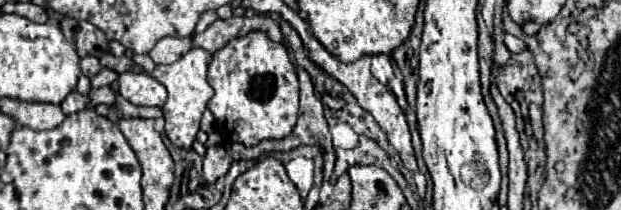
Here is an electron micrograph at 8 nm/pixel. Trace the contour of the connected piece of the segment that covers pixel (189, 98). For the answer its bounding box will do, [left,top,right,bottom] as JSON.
[152,48,214,150]

